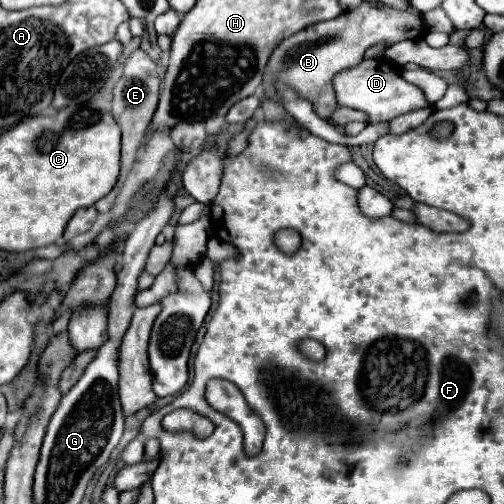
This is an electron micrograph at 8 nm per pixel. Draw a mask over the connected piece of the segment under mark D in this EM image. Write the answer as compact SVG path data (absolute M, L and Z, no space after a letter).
M385 58L363 60L359 66L355 66L351 70L345 70L345 72L339 72L335 76L333 84L335 84L339 106L355 108L355 110L361 110L361 112L369 114L371 124L387 122L387 120L393 120L401 114L407 114L407 112L429 106L425 94L417 86L405 82L401 78L399 70L393 68L393 64L389 64L389 60L385 60Z

